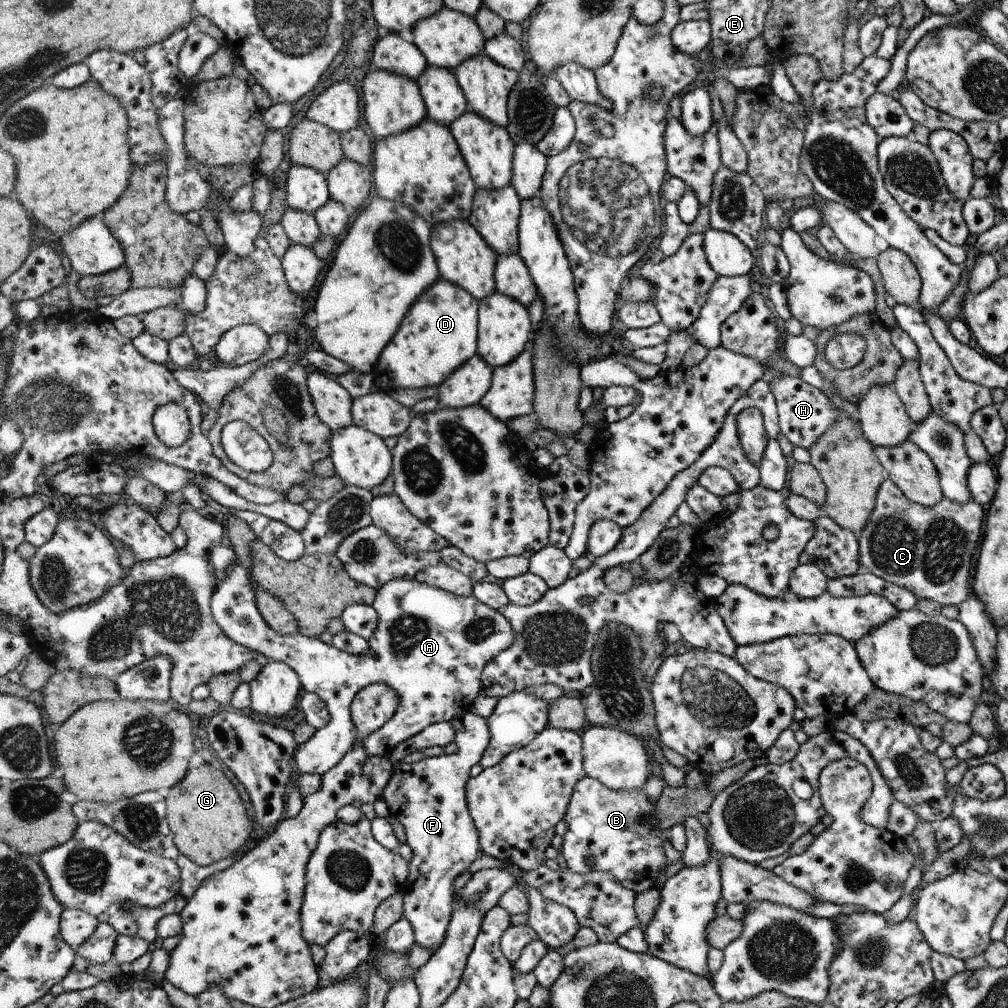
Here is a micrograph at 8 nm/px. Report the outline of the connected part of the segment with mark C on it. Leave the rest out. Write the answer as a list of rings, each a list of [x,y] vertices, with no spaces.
[[[886,478],[879,488],[875,510],[867,526],[858,534],[860,570],[911,590],[917,601],[926,598],[938,602],[942,607],[949,604],[958,607],[966,600],[966,596],[970,596],[970,566],[973,566],[972,556],[982,536],[982,520],[984,510],[972,499],[960,504],[943,497],[934,506],[925,507],[908,500],[899,485]]]

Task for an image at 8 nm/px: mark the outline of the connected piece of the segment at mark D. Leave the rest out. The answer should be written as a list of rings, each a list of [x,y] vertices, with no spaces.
[[[440,277],[415,300],[410,310],[408,320],[404,320],[374,368],[376,385],[382,391],[439,386],[477,354],[478,300],[460,285]]]

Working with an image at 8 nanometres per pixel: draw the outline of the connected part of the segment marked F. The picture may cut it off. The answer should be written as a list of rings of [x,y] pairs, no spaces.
[[[468,711],[450,722],[455,730],[458,752],[451,755],[424,757],[417,762],[407,762],[406,760],[395,762],[392,778],[388,781],[381,796],[391,808],[391,814],[404,826],[407,836],[405,843],[413,852],[412,859],[409,861],[410,878],[407,880],[406,888],[402,891],[403,917],[407,918],[411,924],[415,943],[433,953],[442,946],[447,928],[450,926],[450,918],[454,910],[453,900],[456,894],[452,890],[452,882],[480,856],[479,833],[470,817],[466,786],[471,778],[470,768],[482,759],[491,740],[491,729],[487,718]]]

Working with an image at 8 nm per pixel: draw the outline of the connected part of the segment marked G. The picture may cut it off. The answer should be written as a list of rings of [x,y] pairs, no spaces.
[[[209,763],[192,768],[170,790],[167,819],[172,831],[173,843],[182,856],[187,856],[198,866],[234,855],[250,836],[250,818],[238,795],[238,791],[222,770]]]

